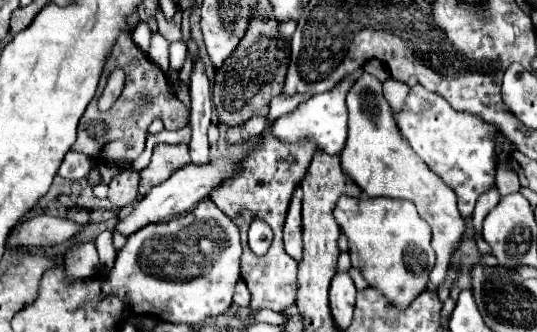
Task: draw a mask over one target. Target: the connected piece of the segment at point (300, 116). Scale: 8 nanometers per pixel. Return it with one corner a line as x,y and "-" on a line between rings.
356,70
356,74
350,74
348,78
344,78
344,82
340,82
340,86
324,92
324,94
316,94
312,96
308,102
302,102
294,112
280,116
274,124
272,124
272,132
284,140
284,142
294,142
300,144
302,140
308,142
316,142
318,148
322,148
328,154
340,154
344,144
346,144
346,136
348,136
348,110
346,110
346,94
350,90
350,86
356,84
356,78
360,78
360,70

